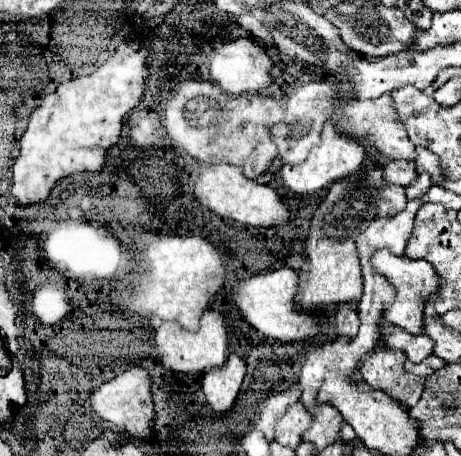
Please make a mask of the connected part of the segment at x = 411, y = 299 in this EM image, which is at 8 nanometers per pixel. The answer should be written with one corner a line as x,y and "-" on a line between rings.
388,249
374,251
372,257
370,257
370,265
376,273
380,273
394,287
394,301
384,311
384,319
392,325
398,325
398,327
406,329
408,333
422,333
422,323
424,321
422,321
420,305
424,305
424,301
428,299
428,293
436,291
436,271
432,269
432,265
428,265
428,261
410,259
406,255
398,257
398,255
390,253

